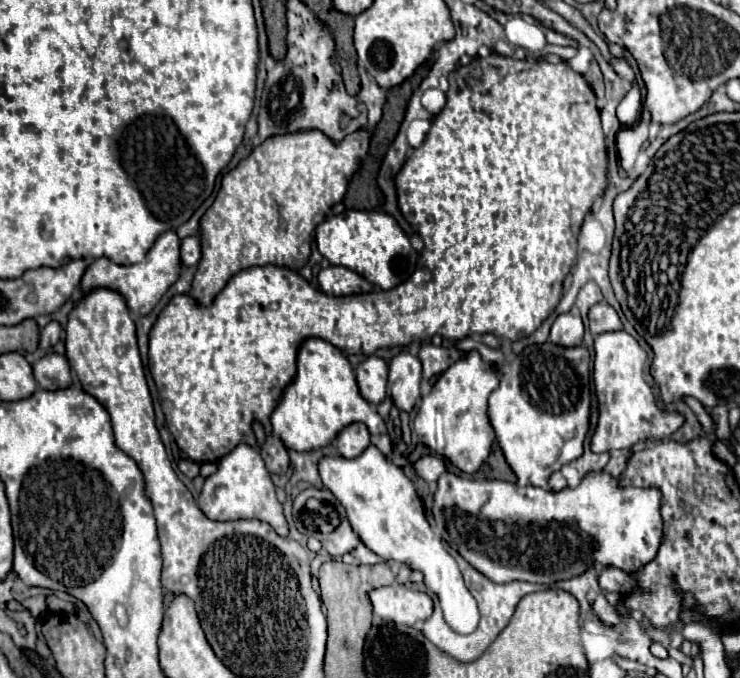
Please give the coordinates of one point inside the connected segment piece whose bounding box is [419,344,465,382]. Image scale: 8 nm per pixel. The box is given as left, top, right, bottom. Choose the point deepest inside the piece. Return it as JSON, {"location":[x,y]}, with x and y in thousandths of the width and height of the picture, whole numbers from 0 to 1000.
{"location":[588,529]}

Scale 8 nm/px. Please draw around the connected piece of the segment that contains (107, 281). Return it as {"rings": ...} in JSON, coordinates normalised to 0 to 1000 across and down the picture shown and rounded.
{"rings":[[[223,342],[223,345],[218,345],[212,351],[212,357],[207,360],[207,366],[199,375],[199,381],[193,386],[188,386],[188,389],[158,392],[158,389],[153,389],[145,381],[126,383],[118,392],[118,398],[115,398],[112,410],[109,410],[109,434],[123,431],[126,425],[155,428],[155,431],[161,431],[169,440],[172,454],[174,454],[177,463],[199,466],[209,454],[209,448],[218,442],[218,437],[226,431],[226,425],[242,410],[242,401],[245,401],[242,360],[245,360],[245,354],[239,351],[236,342]]]}

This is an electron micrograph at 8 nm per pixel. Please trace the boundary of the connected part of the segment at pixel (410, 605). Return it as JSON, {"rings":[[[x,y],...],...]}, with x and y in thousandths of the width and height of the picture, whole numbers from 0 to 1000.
{"rings":[[[528,861],[509,867],[499,876],[504,891],[504,906],[547,923],[558,923],[569,914],[577,914],[585,903],[585,888],[574,873],[561,873],[545,861]]]}

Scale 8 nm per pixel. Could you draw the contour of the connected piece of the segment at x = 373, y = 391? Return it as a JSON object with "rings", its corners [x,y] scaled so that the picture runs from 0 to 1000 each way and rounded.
{"rings":[[[499,525],[482,540],[480,552],[488,584],[499,596],[509,599],[523,578],[523,537],[509,525]]]}

